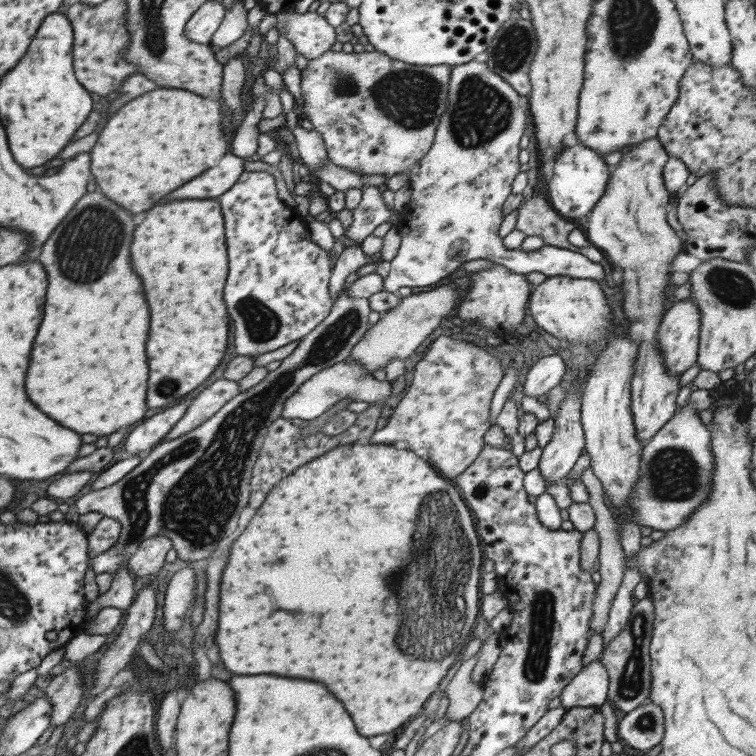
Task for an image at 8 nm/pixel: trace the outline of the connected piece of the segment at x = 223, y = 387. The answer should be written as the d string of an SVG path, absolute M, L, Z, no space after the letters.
M225 378L218 379L207 388L203 388L202 392L189 403L184 417L170 429L169 433L166 433L166 436L159 440L159 444L167 440L174 440L175 437L198 428L198 425L204 424L221 409L221 406L232 400L238 393L239 384L235 380Z

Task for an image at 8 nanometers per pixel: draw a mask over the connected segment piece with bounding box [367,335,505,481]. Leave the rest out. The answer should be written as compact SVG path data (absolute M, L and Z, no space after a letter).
M438 336L416 364L412 385L406 387L406 395L394 409L390 422L381 430L374 431L367 442L412 450L429 461L440 475L452 481L475 461L486 445L484 435L492 426L491 400L504 375L500 360L485 349L467 341L452 339L450 336Z

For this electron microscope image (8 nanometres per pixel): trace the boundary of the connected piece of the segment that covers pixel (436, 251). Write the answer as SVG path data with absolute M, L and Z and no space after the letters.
M471 60L466 64L454 65L449 77L447 107L436 127L432 148L408 172L411 201L399 214L397 228L401 245L391 260L390 274L384 278L384 289L395 292L402 287L437 285L464 262L478 258L501 264L514 274L542 272L546 277L570 276L594 280L601 285L605 279L602 265L590 261L577 249L545 244L534 252L527 253L521 248L509 250L504 247L498 231L505 218L502 213L504 201L510 196L512 183L520 173L519 144L528 124L528 115L520 105L520 95L498 73L488 68L485 62Z

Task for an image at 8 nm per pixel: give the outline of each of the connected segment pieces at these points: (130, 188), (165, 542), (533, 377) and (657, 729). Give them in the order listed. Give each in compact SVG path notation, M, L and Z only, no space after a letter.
M160 88L146 92L136 100L120 108L102 128L98 142L90 150L92 156L92 174L98 182L98 188L106 198L114 200L118 206L138 214L152 208L166 194L174 192L182 184L190 182L204 170L216 166L222 156L228 152L226 136L222 129L224 112L220 101L206 96L196 96L189 90L180 88Z
M165 534L144 539L139 547L131 554L127 568L136 576L155 576L165 562L168 550L173 548L171 537Z
M563 353L552 354L534 362L534 365L526 374L523 393L532 398L538 398L548 394L555 386L558 386L566 372L565 356Z
M647 702L626 713L618 723L617 733L628 746L647 751L661 742L664 731L663 710L657 704Z

